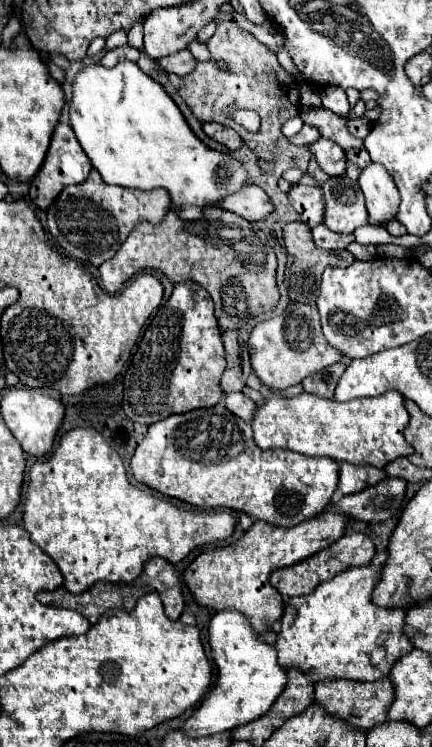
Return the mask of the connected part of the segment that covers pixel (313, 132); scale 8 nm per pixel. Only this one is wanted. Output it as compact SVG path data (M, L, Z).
M303 124L301 132L299 132L297 136L293 136L293 138L289 138L289 142L293 142L293 144L313 144L313 142L317 142L319 138L321 138L321 132L319 132L315 126Z

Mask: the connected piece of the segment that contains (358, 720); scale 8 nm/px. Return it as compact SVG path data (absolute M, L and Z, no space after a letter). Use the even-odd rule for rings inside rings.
M389 676L379 678L377 682L357 682L357 680L321 680L315 684L315 700L327 708L333 716L339 716L361 730L369 730L375 722L385 722L387 712L395 700L395 686Z

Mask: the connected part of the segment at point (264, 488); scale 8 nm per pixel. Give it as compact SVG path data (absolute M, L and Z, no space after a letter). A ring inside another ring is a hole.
M223 404L191 410L179 416L169 416L149 426L145 438L135 448L131 458L135 480L159 490L165 496L193 504L195 508L231 508L245 512L257 520L267 520L277 526L295 526L317 516L331 504L331 496L339 480L339 462L327 456L305 456L293 450L259 450L253 442L251 424L231 414Z

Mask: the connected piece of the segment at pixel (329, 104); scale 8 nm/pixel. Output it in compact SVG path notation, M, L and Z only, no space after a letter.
M327 86L327 88L323 88L321 90L321 100L323 100L323 106L327 110L335 112L337 116L349 116L349 112L351 112L347 94L339 86Z

